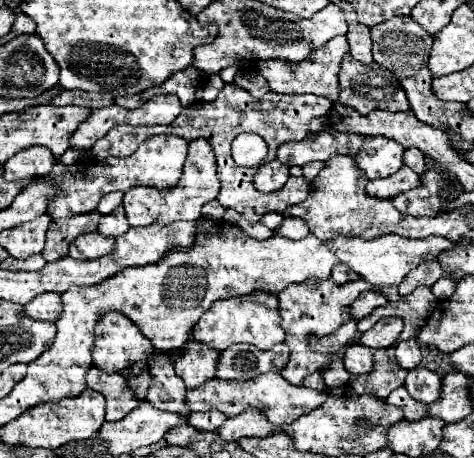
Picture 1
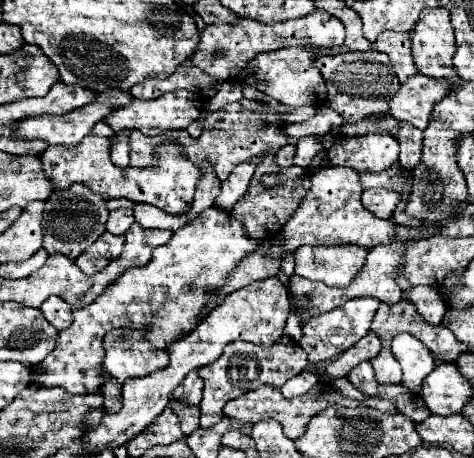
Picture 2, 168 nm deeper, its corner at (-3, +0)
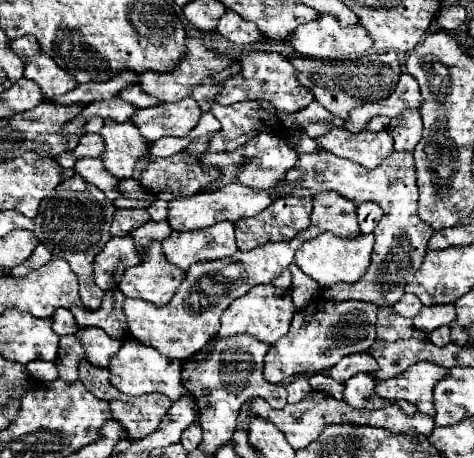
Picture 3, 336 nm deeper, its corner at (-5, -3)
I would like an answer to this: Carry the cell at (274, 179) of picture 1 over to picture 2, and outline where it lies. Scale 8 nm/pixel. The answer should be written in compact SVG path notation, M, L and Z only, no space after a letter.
M283 145L275 155L279 167L291 167L293 165L293 157L295 157L295 145Z

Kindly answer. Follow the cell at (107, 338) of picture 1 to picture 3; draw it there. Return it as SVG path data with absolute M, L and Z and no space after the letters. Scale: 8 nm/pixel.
M135 338L123 340L119 352L113 356L113 360L109 364L109 372L111 372L111 378L109 378L111 384L129 396L161 392L161 394L167 394L171 400L177 400L179 396L183 396L187 392L185 386L181 384L181 360L165 358L155 348L145 346L145 344L137 342Z

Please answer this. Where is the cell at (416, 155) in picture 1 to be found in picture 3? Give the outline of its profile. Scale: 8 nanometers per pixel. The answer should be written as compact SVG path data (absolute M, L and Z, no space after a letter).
M403 112L403 116L391 120L389 134L395 140L397 152L413 152L421 140L423 124L419 112Z

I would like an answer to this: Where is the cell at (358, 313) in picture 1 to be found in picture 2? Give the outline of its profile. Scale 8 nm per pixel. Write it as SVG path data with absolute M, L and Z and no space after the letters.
M363 297L363 299L351 299L345 305L341 305L339 309L333 309L329 313L323 315L315 315L307 321L301 323L303 329L303 337L297 341L299 347L309 355L311 363L321 363L321 361L329 361L331 357L335 357L337 353L347 351L349 347L353 347L361 337L365 337L369 333L373 315L377 311L379 301L375 301L375 297Z

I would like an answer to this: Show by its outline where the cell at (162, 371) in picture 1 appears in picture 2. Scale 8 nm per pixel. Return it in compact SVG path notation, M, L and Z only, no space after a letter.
M171 399L169 405L171 405L171 409L175 409L175 415L179 417L183 435L191 435L199 427L199 407L179 405L179 401L175 401L175 399Z

